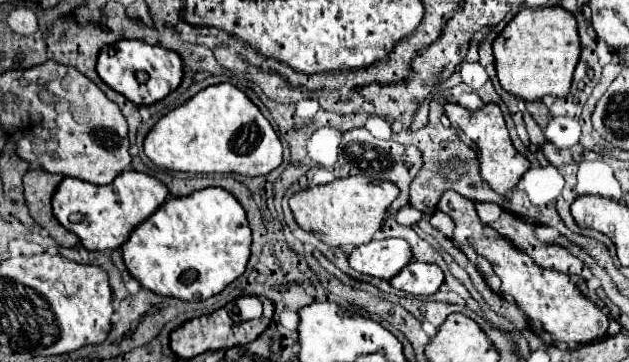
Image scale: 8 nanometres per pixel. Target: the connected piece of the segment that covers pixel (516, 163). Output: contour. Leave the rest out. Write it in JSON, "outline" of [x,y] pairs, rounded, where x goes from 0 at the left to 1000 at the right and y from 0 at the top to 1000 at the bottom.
{"outline":[[[711,285],[707,290],[707,318],[714,323],[714,334],[717,334],[720,356],[727,362],[730,384],[762,423],[765,483],[784,517],[784,528],[793,533],[793,539],[806,539],[809,528],[816,528],[819,506],[825,506],[825,483],[831,483],[831,472],[838,472],[838,461],[844,461],[844,450],[831,428],[825,428],[822,412],[816,406],[816,390],[809,378],[806,351],[803,351],[803,329],[800,329],[800,312],[797,312],[793,290],[774,285],[768,301],[746,307],[733,290]]]}

